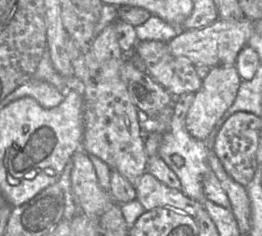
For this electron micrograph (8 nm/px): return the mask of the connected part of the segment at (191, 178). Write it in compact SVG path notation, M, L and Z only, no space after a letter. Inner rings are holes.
M166 107L158 116L149 119L149 132L157 131L162 134L162 140L158 149L158 156L175 173L181 183L181 192L188 198L203 204L207 200L203 193L204 175L211 170L208 163L208 147L206 142L190 135L185 126L185 120L173 115L174 108ZM173 155L183 158L184 164L179 167L172 159Z

